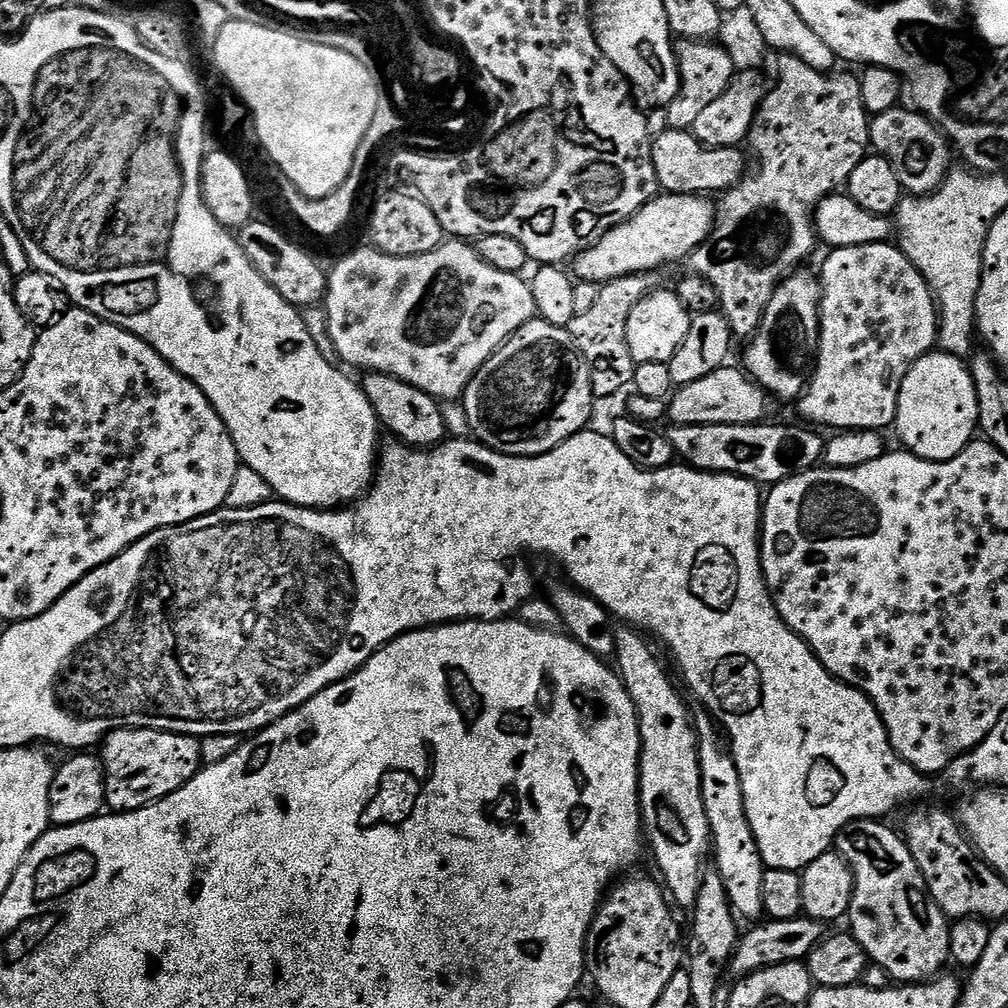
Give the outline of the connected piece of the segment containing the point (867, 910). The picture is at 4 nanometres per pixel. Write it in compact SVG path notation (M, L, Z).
M855 820L845 826L834 841L835 851L852 867L856 883L846 924L852 927L850 934L860 943L869 961L886 969L893 981L901 985L922 984L939 977L945 971L944 963L949 963L950 921L928 893L923 867L915 851L909 848L907 839L884 824L887 823L880 820Z

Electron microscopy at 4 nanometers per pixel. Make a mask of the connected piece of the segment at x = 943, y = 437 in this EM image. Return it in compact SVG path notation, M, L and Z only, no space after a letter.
M939 350L927 352L914 366L910 366L910 374L900 387L898 394L898 410L894 432L900 435L900 440L907 451L923 460L949 460L958 455L967 444L972 443L978 432L980 411L978 410L978 398L976 387L972 381L972 373L969 365L959 356L952 356Z

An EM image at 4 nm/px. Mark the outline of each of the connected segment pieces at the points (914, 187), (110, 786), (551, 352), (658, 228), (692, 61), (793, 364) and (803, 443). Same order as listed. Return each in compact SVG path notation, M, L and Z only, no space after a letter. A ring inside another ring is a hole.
M897 106L875 113L870 120L870 144L879 155L887 158L890 166L894 166L894 174L898 174L901 189L913 197L930 196L950 171L946 137L921 112Z
M116 728L104 737L98 757L104 767L104 803L116 814L145 808L174 794L182 786L186 786L190 778L198 775L202 767L200 740L197 737L180 736L176 732L159 732L153 728Z
M534 318L530 322L523 324L520 329L476 371L474 378L470 378L470 382L466 386L462 397L462 407L472 427L472 436L475 437L479 443L485 444L487 448L493 448L494 451L501 452L507 456L541 456L550 450L554 450L562 442L574 438L574 434L585 431L585 429L591 425L588 423L592 420L592 403L594 403L594 397L592 395L592 383L590 382L588 365L585 364L583 355L574 347L574 337L572 333L569 332L567 328L559 328L539 318Z
M658 194L638 214L614 226L601 240L571 261L575 279L589 284L607 284L623 276L655 273L655 268L691 257L692 251L706 240L716 226L713 201L698 196Z
M681 39L675 45L674 55L676 67L679 69L680 89L674 99L666 106L668 112L669 129L691 130L694 122L698 122L699 116L730 86L732 77L736 75L737 68L731 61L727 49L711 39L706 40L685 40Z
M797 270L784 277L770 298L766 310L756 327L756 333L747 341L748 349L744 352L743 371L747 372L769 397L795 401L803 393L810 369L816 359L816 350L820 347L820 277L815 271Z
M672 424L666 435L670 446L674 446L676 456L687 467L696 468L700 472L721 472L727 476L741 476L752 480L758 486L771 486L797 476L799 472L808 472L817 467L824 458L825 437L820 437L819 431L808 426L791 428L788 424L703 424L702 426L686 426Z

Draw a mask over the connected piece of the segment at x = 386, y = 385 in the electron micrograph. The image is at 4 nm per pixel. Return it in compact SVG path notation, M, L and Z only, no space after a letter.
M368 372L362 380L362 387L370 406L374 406L376 418L385 433L393 432L401 444L414 448L435 448L448 436L443 422L441 405L430 394L410 386L406 382L387 376L384 372Z

